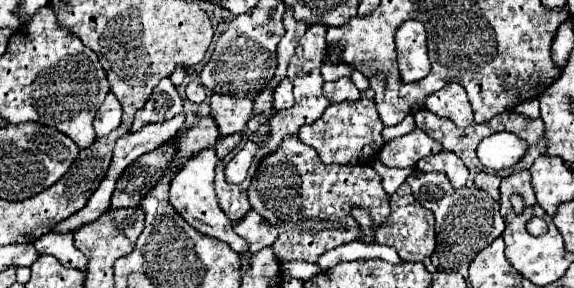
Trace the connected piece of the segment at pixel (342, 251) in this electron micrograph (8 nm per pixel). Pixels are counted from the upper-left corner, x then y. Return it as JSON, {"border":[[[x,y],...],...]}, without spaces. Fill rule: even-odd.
{"border":[[[352,242],[352,244],[344,244],[344,246],[336,246],[332,250],[328,250],[326,254],[322,254],[318,258],[318,266],[322,270],[330,270],[340,262],[350,262],[350,260],[368,260],[368,258],[382,258],[388,262],[400,262],[400,256],[396,254],[396,250],[388,248],[388,246],[380,246],[376,242],[366,244],[366,242]]]}

